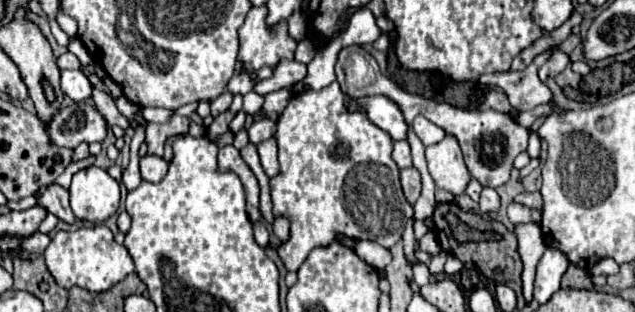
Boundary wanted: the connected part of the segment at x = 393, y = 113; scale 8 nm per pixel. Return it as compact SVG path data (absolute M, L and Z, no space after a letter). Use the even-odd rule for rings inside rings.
M376 95L376 97L354 99L348 103L348 111L362 111L376 127L386 131L394 141L406 139L404 117L398 105L394 105L394 101L390 101L388 97Z

